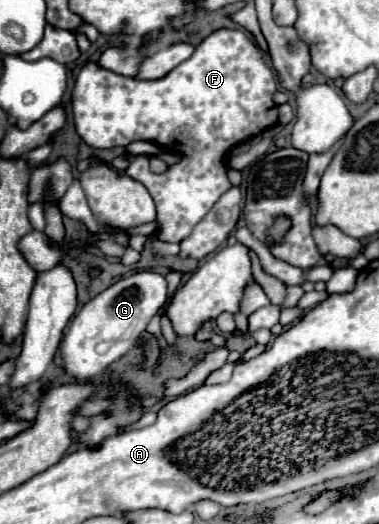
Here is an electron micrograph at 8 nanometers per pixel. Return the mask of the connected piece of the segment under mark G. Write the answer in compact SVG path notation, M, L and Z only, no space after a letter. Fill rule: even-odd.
M143 270L135 272L129 278L121 278L93 300L89 300L71 320L69 330L61 344L63 368L75 380L89 380L101 374L115 360L125 356L145 332L149 320L163 308L167 302L167 280L165 276Z

